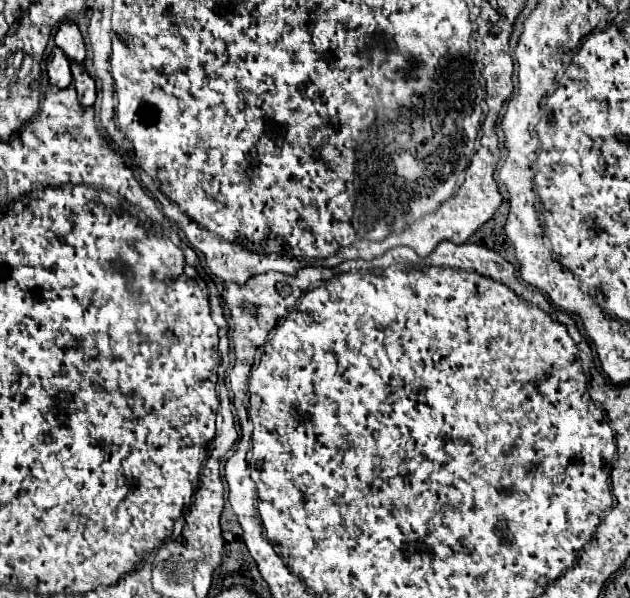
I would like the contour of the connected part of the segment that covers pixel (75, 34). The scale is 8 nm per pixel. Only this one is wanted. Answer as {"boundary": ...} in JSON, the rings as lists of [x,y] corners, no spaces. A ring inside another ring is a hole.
{"boundary":[[[73,21],[61,23],[59,31],[55,35],[55,43],[57,43],[57,47],[63,49],[63,53],[69,55],[71,61],[83,63],[83,59],[85,59],[85,43],[83,43],[83,35],[81,35],[77,23],[73,23]]]}

